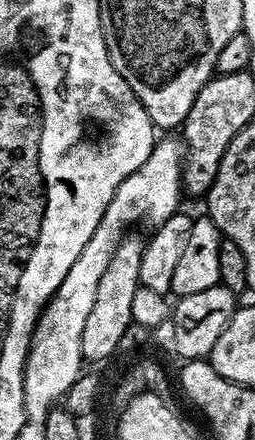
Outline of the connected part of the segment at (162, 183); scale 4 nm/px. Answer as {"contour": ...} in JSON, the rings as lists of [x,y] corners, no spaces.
{"contour":[[[172,137],[157,138],[150,157],[146,157],[144,164],[116,187],[110,205],[106,205],[106,213],[102,213],[102,221],[98,221],[98,229],[94,229],[94,237],[86,241],[86,249],[78,253],[78,261],[70,265],[70,273],[66,273],[62,285],[40,312],[24,362],[24,417],[29,424],[43,424],[45,417],[63,400],[64,394],[82,374],[80,366],[85,362],[82,357],[82,329],[90,309],[94,309],[98,281],[102,281],[102,273],[106,273],[106,265],[110,265],[114,249],[125,238],[124,223],[145,219],[159,225],[179,212],[176,210],[182,196],[184,149],[179,138],[168,138]]]}

